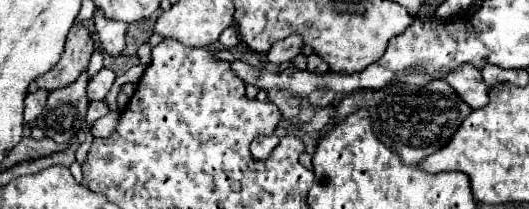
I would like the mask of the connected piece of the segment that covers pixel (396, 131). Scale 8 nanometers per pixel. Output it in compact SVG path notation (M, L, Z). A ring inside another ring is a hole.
M433 80L427 86L409 86L409 84L391 84L381 92L353 92L337 106L335 122L343 120L351 112L367 108L373 122L375 136L391 150L397 150L405 164L419 164L429 154L443 148L451 136L457 132L461 122L473 112L455 90L445 80Z

